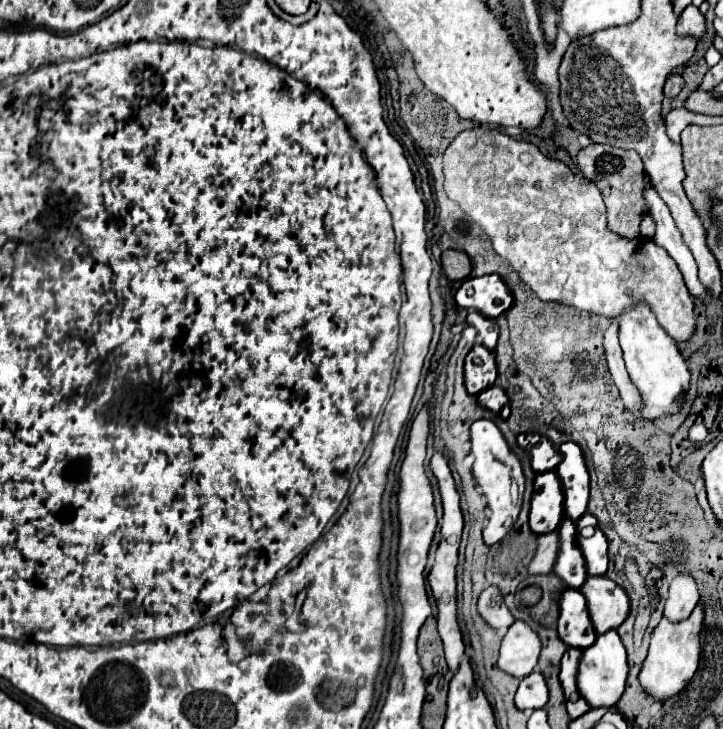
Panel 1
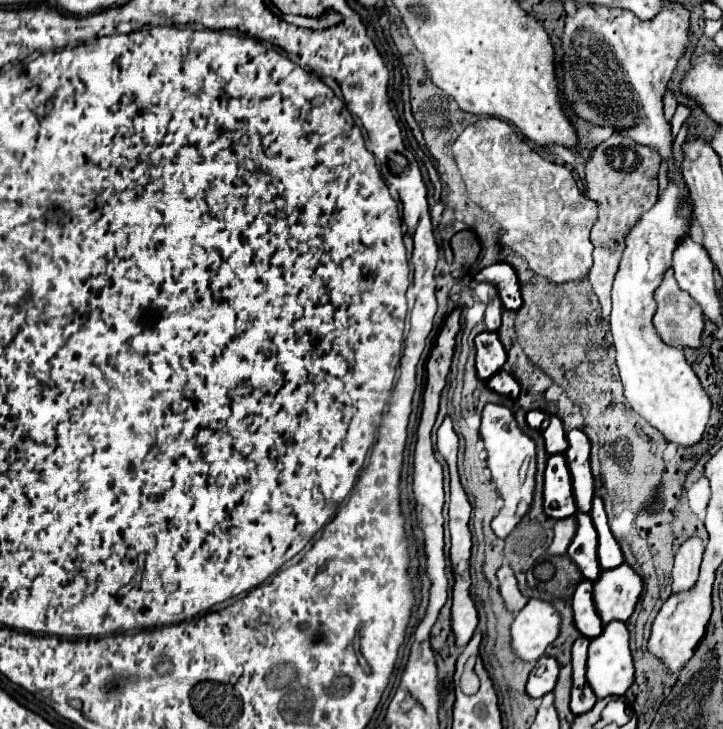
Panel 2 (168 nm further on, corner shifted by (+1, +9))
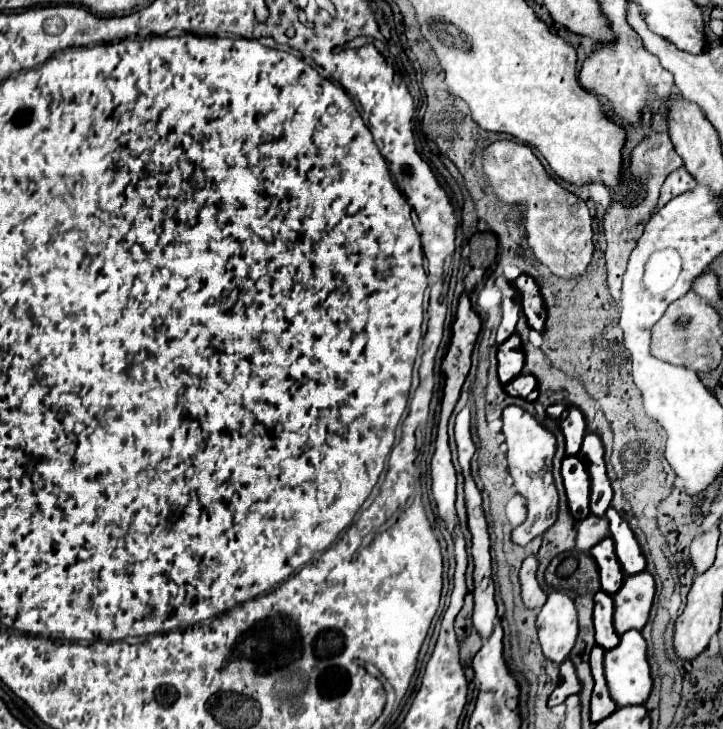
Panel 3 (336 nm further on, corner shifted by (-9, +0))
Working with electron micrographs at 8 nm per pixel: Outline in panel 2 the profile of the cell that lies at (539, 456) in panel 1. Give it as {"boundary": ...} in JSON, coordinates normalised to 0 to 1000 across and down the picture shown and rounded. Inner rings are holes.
{"boundary":[[[772,571],[761,573],[761,584],[750,593],[752,604],[755,604],[755,617],[758,623],[777,623],[783,620],[783,593],[780,593],[780,582]]]}

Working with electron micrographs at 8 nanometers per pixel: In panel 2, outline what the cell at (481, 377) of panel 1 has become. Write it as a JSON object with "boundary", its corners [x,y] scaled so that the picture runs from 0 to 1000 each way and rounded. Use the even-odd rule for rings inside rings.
{"boundary":[[[667,455],[658,461],[658,508],[664,521],[675,521],[700,497],[700,480],[686,455]]]}

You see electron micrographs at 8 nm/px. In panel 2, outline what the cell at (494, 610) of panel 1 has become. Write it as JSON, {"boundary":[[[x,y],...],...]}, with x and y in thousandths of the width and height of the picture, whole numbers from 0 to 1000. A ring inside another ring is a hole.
{"boundary":[[[697,774],[697,776],[689,782],[689,798],[692,798],[692,815],[694,815],[694,820],[697,820],[700,831],[703,831],[703,837],[711,840],[711,842],[719,840],[719,837],[728,831],[730,820],[719,812],[716,796],[711,793],[711,782],[705,782],[703,774]]]}

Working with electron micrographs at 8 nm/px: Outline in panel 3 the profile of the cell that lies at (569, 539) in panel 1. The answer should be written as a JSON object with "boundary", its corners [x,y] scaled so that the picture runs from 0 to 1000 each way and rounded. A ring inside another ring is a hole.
{"boundary":[[[838,737],[824,750],[819,750],[816,761],[824,770],[833,808],[844,816],[852,813],[863,797],[863,786],[858,783],[858,772],[852,772],[852,761],[846,761],[846,737]]]}

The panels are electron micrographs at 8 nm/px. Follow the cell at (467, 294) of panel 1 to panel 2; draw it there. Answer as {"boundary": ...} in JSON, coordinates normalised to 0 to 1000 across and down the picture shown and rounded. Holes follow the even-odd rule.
{"boundary":[[[700,359],[680,362],[680,365],[669,368],[669,370],[664,370],[656,379],[656,384],[683,390],[689,395],[689,401],[692,401],[692,412],[694,412],[697,422],[716,425],[722,420],[716,379],[714,379],[714,370],[705,362],[700,362]]]}

